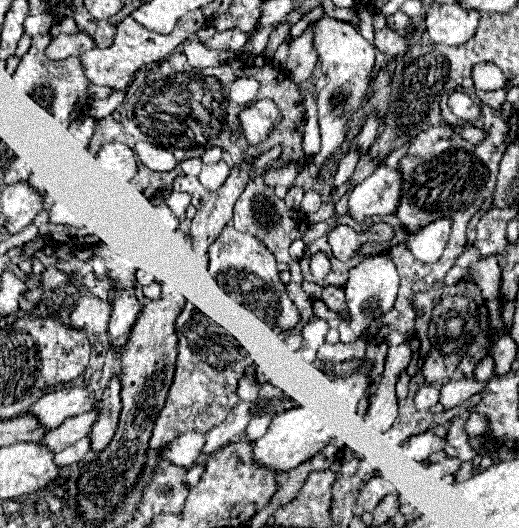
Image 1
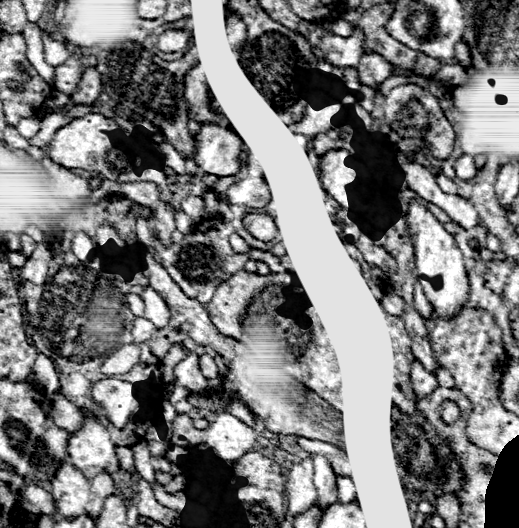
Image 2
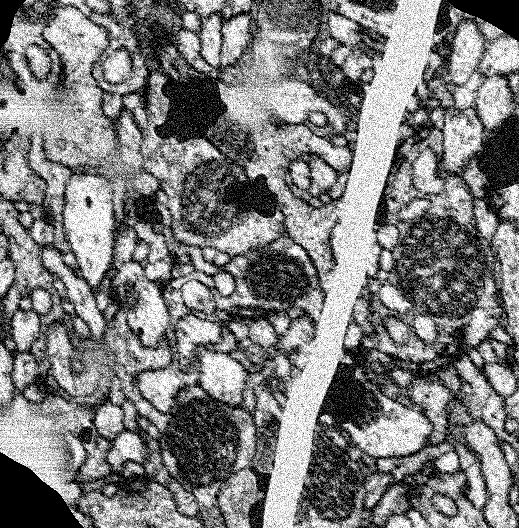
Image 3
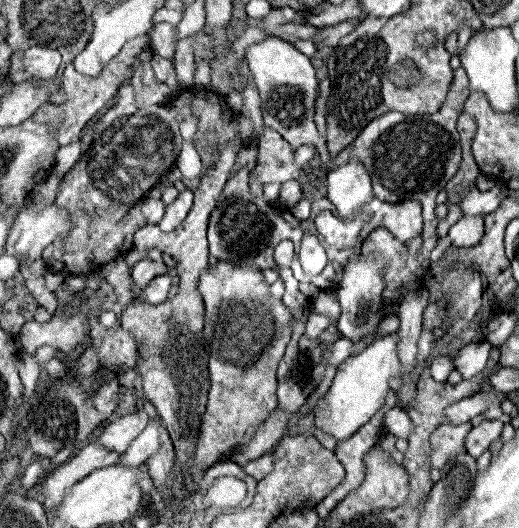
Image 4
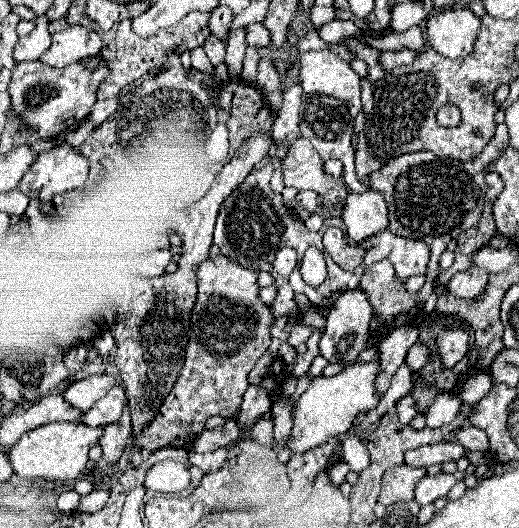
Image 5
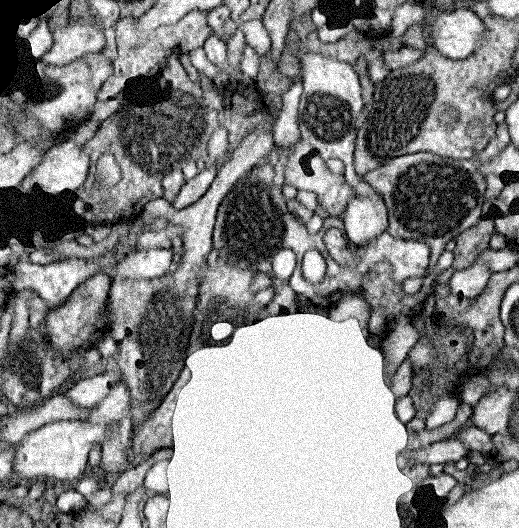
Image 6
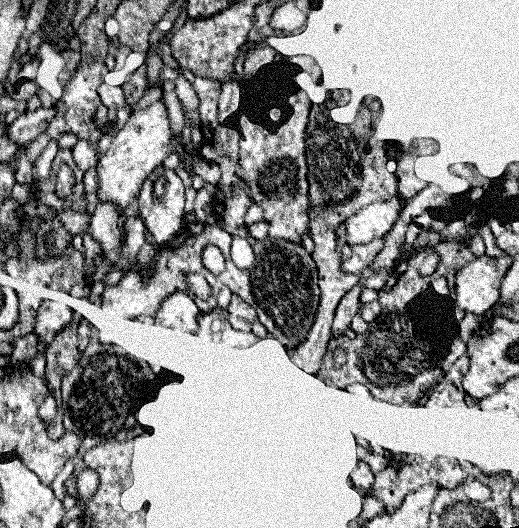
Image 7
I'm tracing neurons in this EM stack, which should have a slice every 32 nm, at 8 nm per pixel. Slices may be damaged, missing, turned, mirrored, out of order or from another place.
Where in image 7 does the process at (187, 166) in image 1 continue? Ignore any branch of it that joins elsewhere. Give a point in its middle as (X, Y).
(370, 311)

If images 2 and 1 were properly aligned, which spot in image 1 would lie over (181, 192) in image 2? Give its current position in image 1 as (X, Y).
(320, 184)

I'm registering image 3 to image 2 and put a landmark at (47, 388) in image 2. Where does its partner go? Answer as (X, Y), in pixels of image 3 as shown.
(486, 200)

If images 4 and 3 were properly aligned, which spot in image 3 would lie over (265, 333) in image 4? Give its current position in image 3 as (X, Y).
(194, 212)

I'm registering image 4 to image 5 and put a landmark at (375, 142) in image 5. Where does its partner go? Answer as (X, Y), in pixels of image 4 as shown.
(341, 117)

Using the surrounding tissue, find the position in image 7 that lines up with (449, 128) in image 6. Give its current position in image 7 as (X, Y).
(114, 472)

